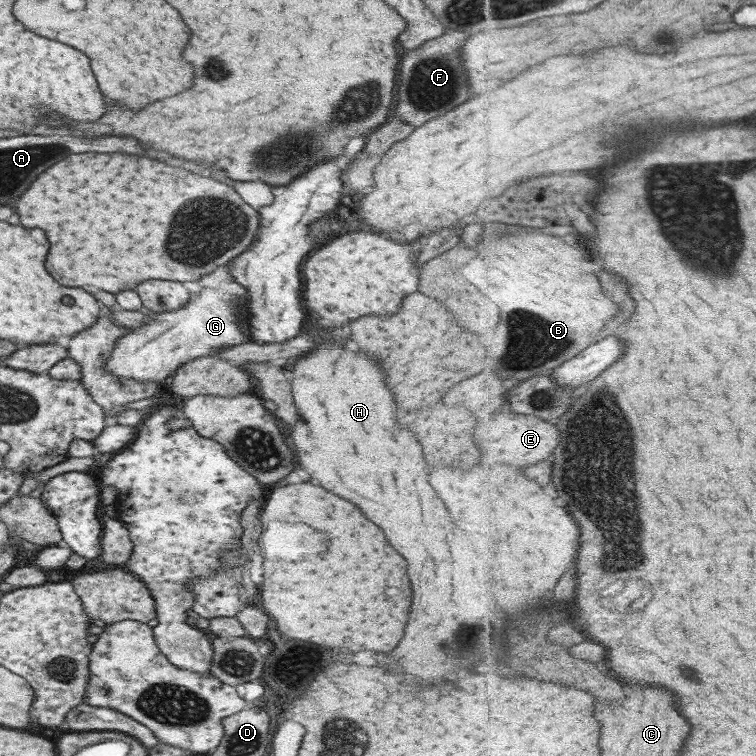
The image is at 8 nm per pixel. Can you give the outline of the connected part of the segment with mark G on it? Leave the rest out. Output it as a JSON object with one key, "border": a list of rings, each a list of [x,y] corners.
{"border":[[[231,281],[230,283],[220,283],[217,289],[204,288],[197,295],[191,295],[188,302],[177,310],[170,310],[169,312],[147,311],[150,318],[149,322],[137,327],[128,327],[126,334],[116,338],[116,345],[106,358],[104,369],[116,377],[163,384],[168,381],[175,369],[178,369],[188,360],[209,357],[211,354],[215,354],[217,349],[250,342],[247,329],[245,329],[245,322],[244,330],[241,330],[241,322],[239,322],[239,307],[241,307],[241,302],[245,297],[244,287]]]}

